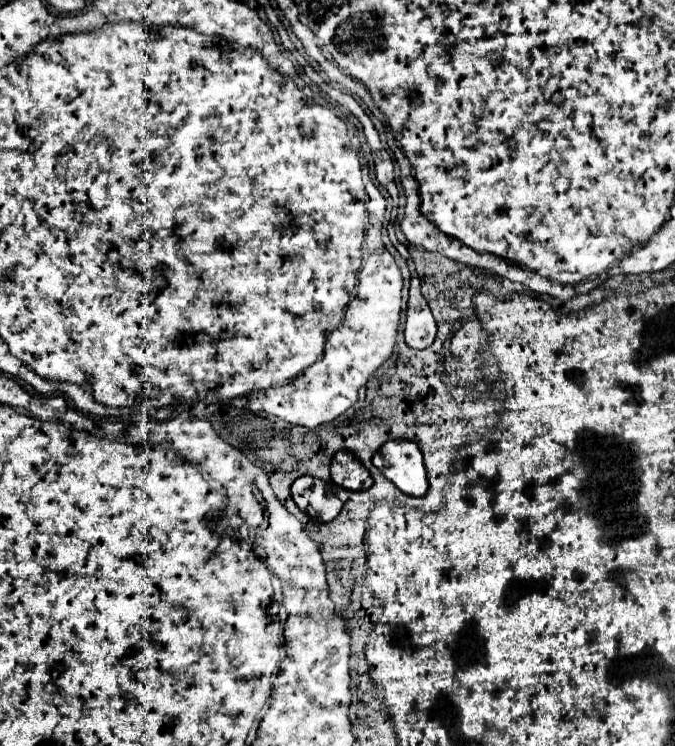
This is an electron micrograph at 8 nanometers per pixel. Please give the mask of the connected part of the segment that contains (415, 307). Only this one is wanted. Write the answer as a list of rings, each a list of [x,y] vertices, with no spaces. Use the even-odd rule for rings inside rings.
[[[413,273],[411,279],[411,291],[409,291],[409,303],[407,303],[407,327],[405,327],[405,341],[413,349],[427,349],[435,339],[435,319],[427,305],[427,301],[421,295],[419,279]]]

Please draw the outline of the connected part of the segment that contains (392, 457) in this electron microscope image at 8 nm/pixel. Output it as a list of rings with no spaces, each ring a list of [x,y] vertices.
[[[391,439],[373,455],[373,465],[403,493],[423,497],[429,489],[423,457],[413,441]]]

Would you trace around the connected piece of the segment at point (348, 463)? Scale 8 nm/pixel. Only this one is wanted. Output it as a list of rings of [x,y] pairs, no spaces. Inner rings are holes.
[[[337,451],[331,463],[331,479],[335,485],[351,491],[365,491],[373,485],[373,479],[365,465],[347,451]]]

